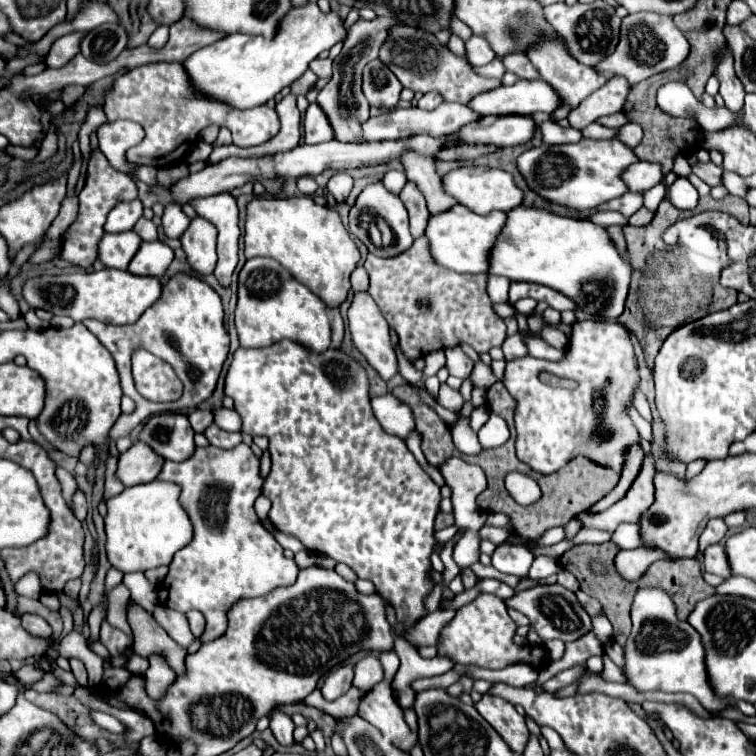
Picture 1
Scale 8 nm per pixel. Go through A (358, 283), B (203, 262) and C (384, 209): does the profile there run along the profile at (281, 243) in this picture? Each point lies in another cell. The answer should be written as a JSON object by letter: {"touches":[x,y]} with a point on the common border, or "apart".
{"A":{"touches":[349,278]},"B":"apart","C":{"touches":[350,233]}}

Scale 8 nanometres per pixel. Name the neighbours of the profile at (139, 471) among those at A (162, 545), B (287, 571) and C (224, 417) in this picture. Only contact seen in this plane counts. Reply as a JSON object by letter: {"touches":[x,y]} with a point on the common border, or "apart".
{"A":{"touches":[140,484]},"B":{"touches":[159,470]},"C":"apart"}

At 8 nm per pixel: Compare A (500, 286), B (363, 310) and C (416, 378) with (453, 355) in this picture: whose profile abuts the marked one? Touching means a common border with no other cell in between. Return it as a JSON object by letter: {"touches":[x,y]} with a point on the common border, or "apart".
{"A":"apart","B":"apart","C":"apart"}

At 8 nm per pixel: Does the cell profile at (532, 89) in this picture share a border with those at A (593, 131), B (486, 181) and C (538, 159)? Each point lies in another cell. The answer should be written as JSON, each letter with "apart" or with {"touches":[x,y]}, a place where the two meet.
{"A":"apart","B":"apart","C":"apart"}

